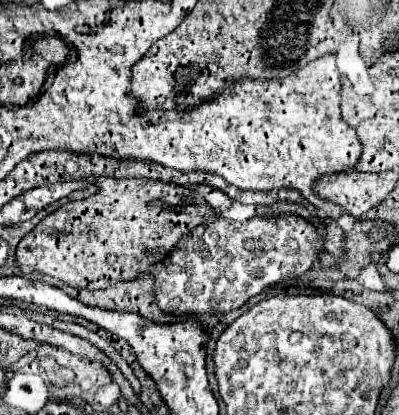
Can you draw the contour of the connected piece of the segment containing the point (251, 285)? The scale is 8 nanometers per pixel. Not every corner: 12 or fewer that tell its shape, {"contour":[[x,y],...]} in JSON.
{"contour":[[296,214],[216,218],[154,274],[164,314],[228,314],[304,276]]}

